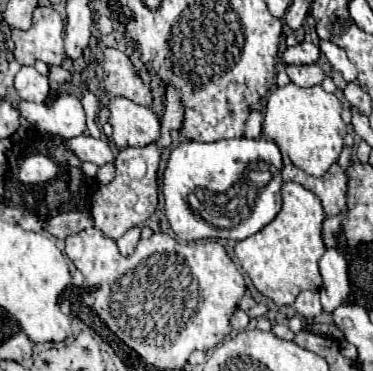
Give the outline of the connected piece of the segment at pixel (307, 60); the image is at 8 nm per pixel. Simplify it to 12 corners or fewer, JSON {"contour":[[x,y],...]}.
{"contour":[[310,42],[286,48],[284,64],[316,64],[320,48]]}

